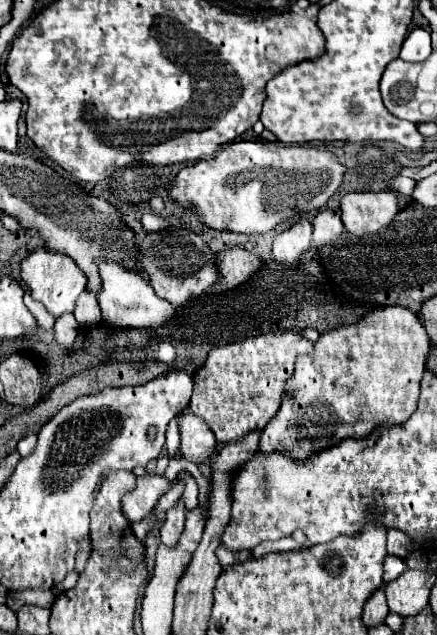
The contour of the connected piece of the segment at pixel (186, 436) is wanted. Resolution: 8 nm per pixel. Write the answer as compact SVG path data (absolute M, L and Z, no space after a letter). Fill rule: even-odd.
M187 413L179 425L181 429L181 455L191 459L193 463L203 463L211 457L211 453L217 447L217 441L211 433L211 429L203 423L201 417L195 417L193 413Z

